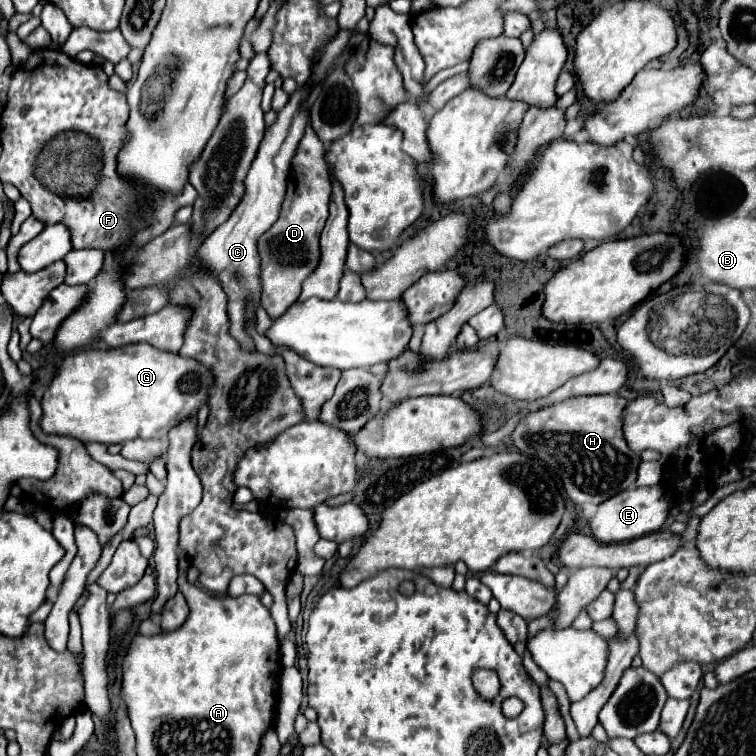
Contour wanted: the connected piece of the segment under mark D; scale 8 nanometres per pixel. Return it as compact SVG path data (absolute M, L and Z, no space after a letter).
M306 126L306 132L298 144L298 152L292 160L288 192L282 202L280 218L274 226L262 234L260 252L262 252L262 308L274 320L286 312L300 296L302 282L312 274L320 260L320 232L328 216L328 202L332 194L332 182L328 164L324 162L324 144L318 140L316 132Z

